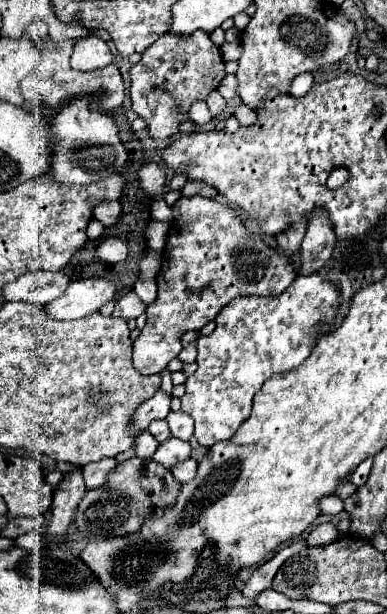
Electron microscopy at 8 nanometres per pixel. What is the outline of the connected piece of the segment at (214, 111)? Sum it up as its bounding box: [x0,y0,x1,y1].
[205,90,227,117]

